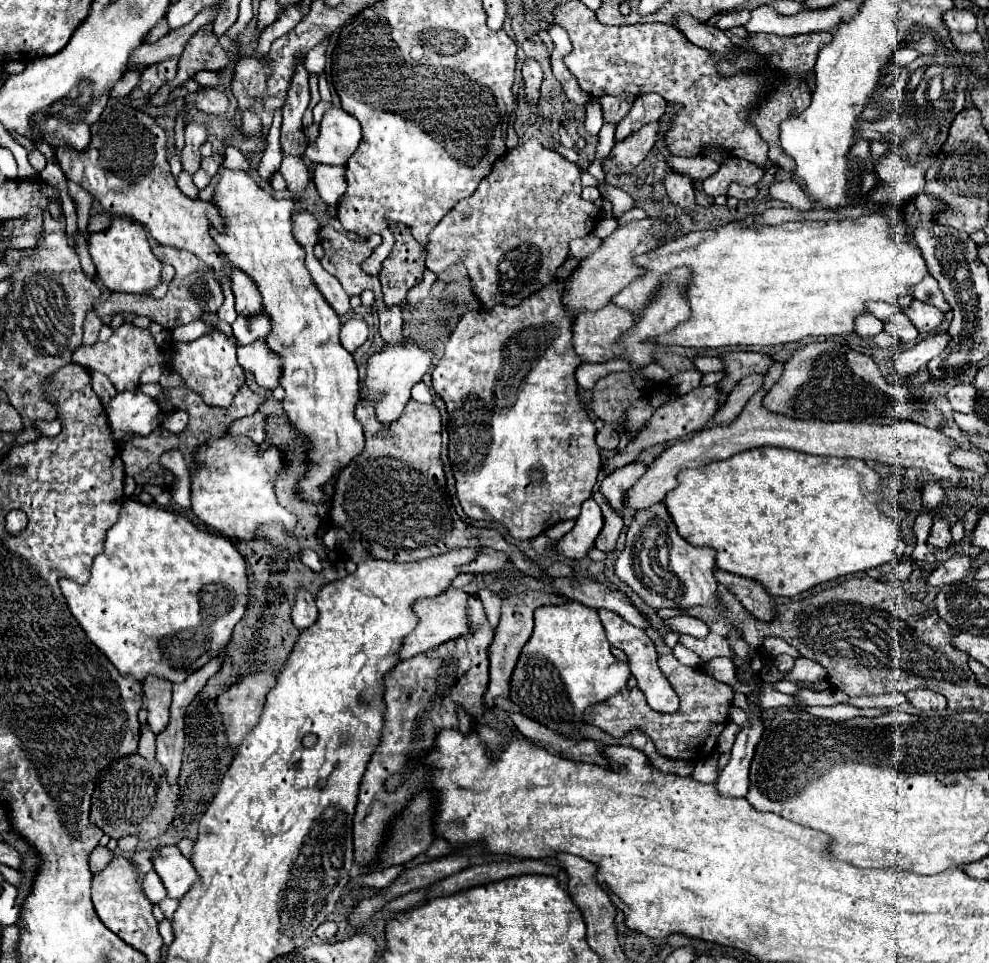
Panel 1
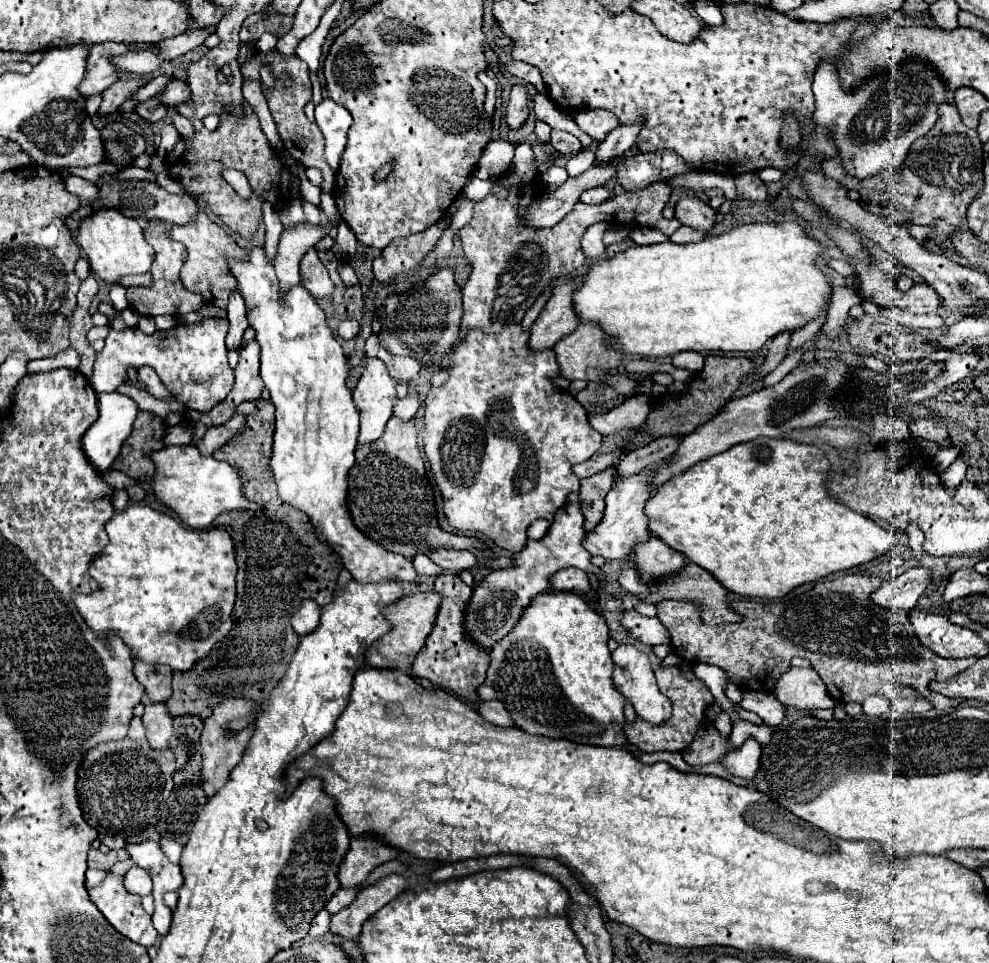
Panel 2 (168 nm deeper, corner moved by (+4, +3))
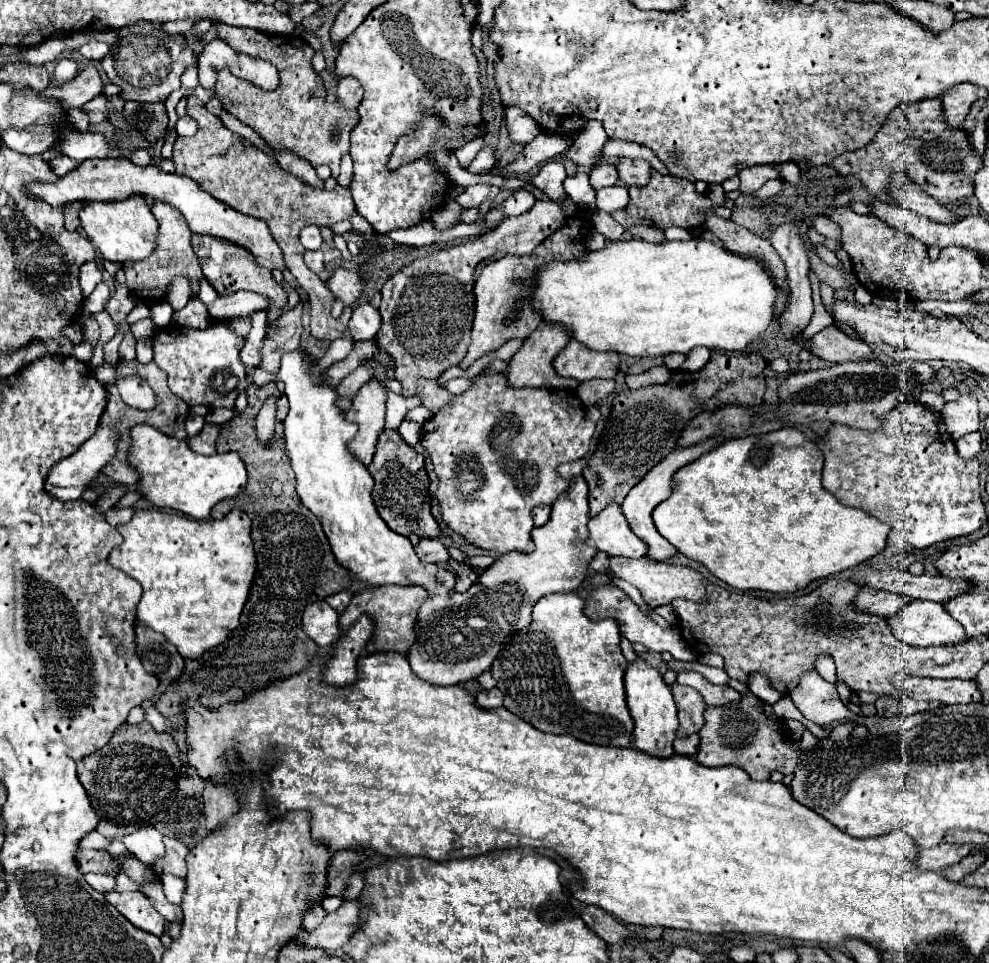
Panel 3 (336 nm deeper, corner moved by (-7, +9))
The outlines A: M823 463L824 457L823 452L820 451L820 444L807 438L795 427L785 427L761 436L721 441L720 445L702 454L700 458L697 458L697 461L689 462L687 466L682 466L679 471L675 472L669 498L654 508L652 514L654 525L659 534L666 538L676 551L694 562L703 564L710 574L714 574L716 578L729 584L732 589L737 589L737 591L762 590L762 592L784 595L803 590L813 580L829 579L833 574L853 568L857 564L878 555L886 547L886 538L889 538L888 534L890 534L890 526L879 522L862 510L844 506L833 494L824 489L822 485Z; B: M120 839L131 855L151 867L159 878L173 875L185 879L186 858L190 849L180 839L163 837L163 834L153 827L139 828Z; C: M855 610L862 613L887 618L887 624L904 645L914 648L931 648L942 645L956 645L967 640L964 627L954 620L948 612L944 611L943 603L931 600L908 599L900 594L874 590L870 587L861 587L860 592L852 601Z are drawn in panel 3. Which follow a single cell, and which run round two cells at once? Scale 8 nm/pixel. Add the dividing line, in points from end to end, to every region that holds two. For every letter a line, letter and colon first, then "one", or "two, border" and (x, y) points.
A: one
B: two, border (163, 837), (162, 843), (165, 852), (157, 862), (150, 866)
C: two, border (909, 599), (898, 610), (887, 618)

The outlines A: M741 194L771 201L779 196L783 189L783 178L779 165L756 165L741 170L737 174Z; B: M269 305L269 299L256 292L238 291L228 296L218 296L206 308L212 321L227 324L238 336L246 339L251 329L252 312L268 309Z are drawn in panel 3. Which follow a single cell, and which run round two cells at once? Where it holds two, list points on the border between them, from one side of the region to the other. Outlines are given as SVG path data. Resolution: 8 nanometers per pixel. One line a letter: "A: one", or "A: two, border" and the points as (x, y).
A: two, border (782, 181), (775, 178), (769, 179), (753, 194)
B: two, border (249, 315), (232, 316), (223, 318), (221, 321)

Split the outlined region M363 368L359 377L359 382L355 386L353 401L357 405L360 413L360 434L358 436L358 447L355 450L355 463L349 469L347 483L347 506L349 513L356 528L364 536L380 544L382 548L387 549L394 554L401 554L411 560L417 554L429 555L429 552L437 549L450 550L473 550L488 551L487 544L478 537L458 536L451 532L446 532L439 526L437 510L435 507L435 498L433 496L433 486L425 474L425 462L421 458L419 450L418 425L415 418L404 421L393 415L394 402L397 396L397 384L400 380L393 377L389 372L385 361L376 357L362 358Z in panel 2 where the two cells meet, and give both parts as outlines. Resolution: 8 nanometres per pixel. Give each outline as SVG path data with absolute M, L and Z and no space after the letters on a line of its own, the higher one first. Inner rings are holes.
M376 357L362 358L363 368L359 377L359 382L355 386L353 393L353 401L357 405L357 410L360 413L360 434L358 436L358 445L373 443L378 440L384 433L389 419L393 416L394 402L397 396L397 384L400 380L393 377L389 372L388 365L385 361Z
M393 415L378 440L356 447L356 460L347 478L346 499L354 525L382 548L409 560L417 554L429 555L429 552L437 549L470 551L476 548L488 551L484 540L458 536L439 526L433 486L425 474L425 462L418 446L419 438L415 418L404 421Z

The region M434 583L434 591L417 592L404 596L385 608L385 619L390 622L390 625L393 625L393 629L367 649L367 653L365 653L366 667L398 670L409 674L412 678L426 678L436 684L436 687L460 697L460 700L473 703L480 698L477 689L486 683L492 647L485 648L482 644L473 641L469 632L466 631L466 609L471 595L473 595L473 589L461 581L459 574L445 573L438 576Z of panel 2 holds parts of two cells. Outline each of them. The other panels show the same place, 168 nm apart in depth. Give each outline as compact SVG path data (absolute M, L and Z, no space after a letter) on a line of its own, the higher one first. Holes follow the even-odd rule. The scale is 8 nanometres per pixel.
M443 574L434 581L434 592L442 596L438 609L437 621L430 632L423 649L411 663L412 678L426 678L436 687L460 697L460 700L473 703L479 700L477 689L486 683L487 670L490 664L491 649L473 641L466 631L466 609L473 595L473 589L463 581L459 574Z
M427 591L404 596L396 600L396 603L387 606L384 610L385 619L393 625L393 629L367 649L366 667L398 670L411 676L411 663L423 649L430 632L433 631L441 601L442 596L439 593Z

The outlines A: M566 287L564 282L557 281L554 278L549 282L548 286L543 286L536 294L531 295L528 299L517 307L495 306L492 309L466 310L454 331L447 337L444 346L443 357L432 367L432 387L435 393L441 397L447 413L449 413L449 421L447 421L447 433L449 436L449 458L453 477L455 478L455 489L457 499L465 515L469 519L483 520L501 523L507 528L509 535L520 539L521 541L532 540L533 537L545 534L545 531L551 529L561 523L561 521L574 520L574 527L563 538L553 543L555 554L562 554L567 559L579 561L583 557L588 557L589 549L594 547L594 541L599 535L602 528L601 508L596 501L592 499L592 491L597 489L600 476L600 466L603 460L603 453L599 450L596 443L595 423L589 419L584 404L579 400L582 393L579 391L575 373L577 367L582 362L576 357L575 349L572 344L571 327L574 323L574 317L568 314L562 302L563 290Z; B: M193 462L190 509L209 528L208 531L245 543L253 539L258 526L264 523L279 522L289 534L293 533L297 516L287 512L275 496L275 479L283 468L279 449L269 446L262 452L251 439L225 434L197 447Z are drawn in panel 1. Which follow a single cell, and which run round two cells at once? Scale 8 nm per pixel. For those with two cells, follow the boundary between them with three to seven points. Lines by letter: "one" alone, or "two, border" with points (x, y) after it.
A: two, border (591, 498), (588, 498), (580, 506), (579, 514), (575, 520)
B: one

